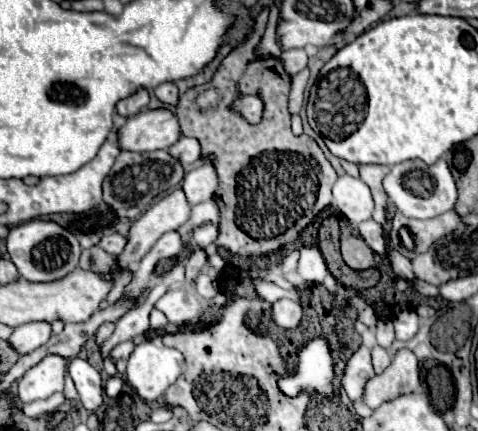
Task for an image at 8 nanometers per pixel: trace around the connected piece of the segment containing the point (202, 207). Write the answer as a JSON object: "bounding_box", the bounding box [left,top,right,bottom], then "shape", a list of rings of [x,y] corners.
{"bounding_box":[179,200,219,234],"shape":[[[207,200],[207,202],[203,202],[203,204],[197,204],[197,206],[193,208],[191,220],[179,228],[179,234],[185,234],[185,232],[193,230],[193,228],[201,226],[201,224],[207,222],[207,220],[213,222],[213,224],[219,222],[219,208],[217,208],[217,204],[215,204],[213,200]]]}

